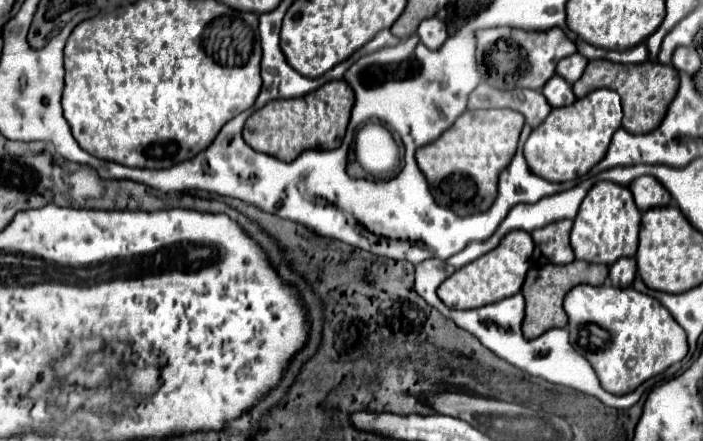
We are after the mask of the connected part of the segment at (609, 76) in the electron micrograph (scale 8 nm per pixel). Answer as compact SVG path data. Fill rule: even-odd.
M589 60L583 76L573 84L573 94L583 98L595 88L609 88L621 96L623 104L623 128L631 134L647 134L655 130L667 114L669 104L673 102L679 88L679 74L673 66L659 62L643 64L617 64L609 60Z

